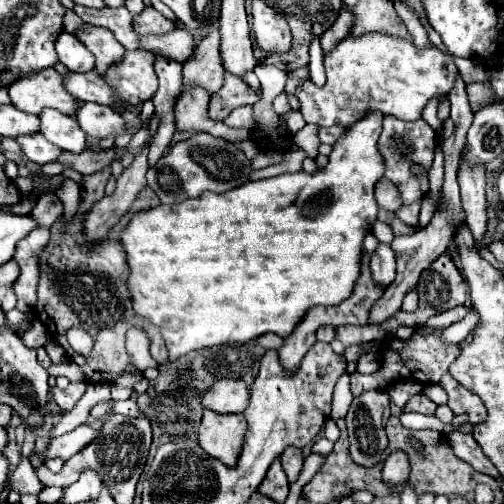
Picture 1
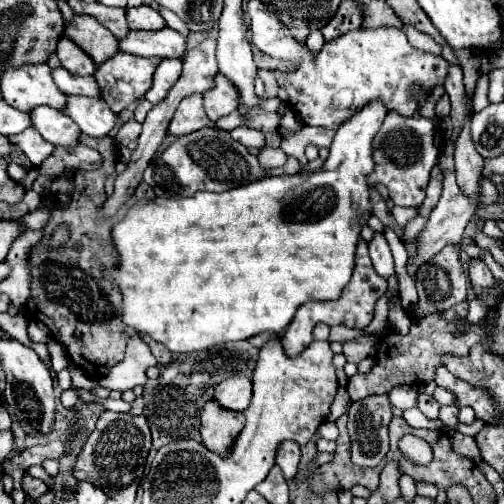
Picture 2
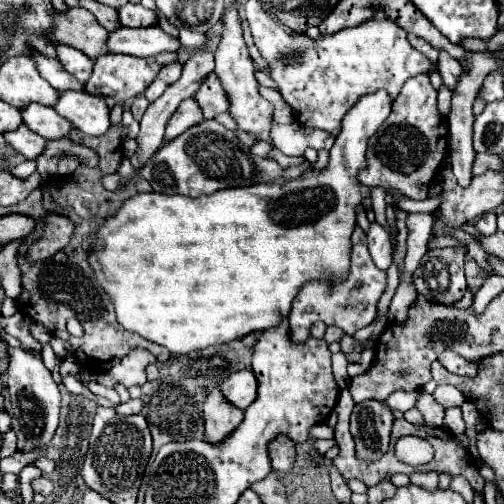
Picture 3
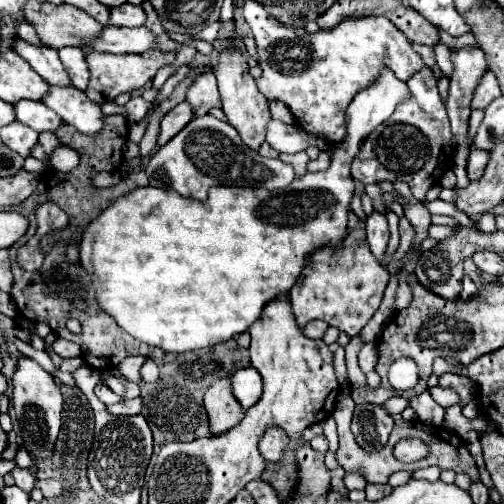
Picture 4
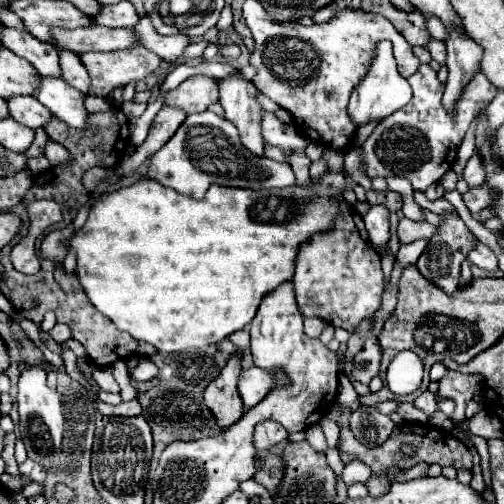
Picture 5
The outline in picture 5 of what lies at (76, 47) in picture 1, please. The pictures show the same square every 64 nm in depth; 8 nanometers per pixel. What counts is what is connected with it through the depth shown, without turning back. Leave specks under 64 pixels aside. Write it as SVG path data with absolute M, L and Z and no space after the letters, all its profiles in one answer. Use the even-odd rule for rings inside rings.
M60 52L60 68L62 68L62 78L82 94L88 94L90 88L90 76L80 62L80 58L74 52Z

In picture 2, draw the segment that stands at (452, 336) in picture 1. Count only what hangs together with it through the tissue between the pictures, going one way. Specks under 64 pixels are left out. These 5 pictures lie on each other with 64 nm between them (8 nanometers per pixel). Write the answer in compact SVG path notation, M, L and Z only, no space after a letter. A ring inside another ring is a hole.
M474 296L474 298L470 300L470 310L468 310L466 322L468 322L468 324L478 322L478 320L482 320L484 316L486 316L486 306L484 306L484 302L480 300L480 296Z

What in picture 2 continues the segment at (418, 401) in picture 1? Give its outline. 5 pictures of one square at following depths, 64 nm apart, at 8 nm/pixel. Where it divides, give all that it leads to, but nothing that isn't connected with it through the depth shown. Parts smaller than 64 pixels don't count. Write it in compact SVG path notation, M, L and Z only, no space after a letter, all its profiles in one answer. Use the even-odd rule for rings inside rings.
M420 394L420 396L418 396L418 404L416 404L416 406L420 408L420 412L422 412L426 418L430 418L430 420L438 420L440 404L438 404L432 396L428 396L428 394Z

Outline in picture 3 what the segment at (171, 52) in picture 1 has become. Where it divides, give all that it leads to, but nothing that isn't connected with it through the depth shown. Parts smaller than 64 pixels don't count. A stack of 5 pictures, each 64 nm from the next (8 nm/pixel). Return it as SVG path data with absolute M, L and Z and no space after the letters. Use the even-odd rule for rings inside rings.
M160 26L152 28L118 28L108 36L108 52L152 56L164 50L178 50L180 42L168 36Z

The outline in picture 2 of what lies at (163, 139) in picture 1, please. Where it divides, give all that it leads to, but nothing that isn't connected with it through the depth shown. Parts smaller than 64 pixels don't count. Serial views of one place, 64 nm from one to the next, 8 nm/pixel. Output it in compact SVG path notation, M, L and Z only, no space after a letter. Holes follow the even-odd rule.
M180 58L162 60L154 72L154 82L146 94L146 100L150 100L152 104L158 104L166 96L166 92L176 84L176 80L180 78L180 72L182 72L182 60Z

